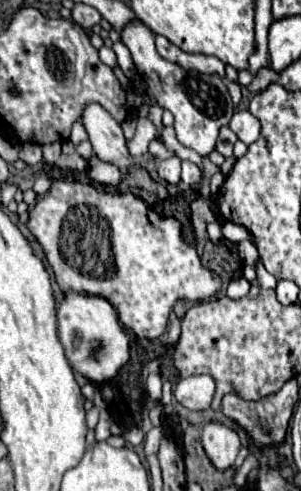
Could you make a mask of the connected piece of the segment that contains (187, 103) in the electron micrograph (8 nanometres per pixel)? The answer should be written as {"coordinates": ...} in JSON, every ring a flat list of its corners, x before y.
{"coordinates":[[129,23,121,31,121,39,131,51,135,67,141,77,147,81,147,91,155,97,155,101,169,109,175,115,175,133,179,143,195,149,201,157,207,157,215,149,215,141,219,135,219,127,227,125,233,115,233,101,227,91,227,85,219,75,203,75,199,71,185,71,183,67,165,61,153,41,153,33,143,23]]}

